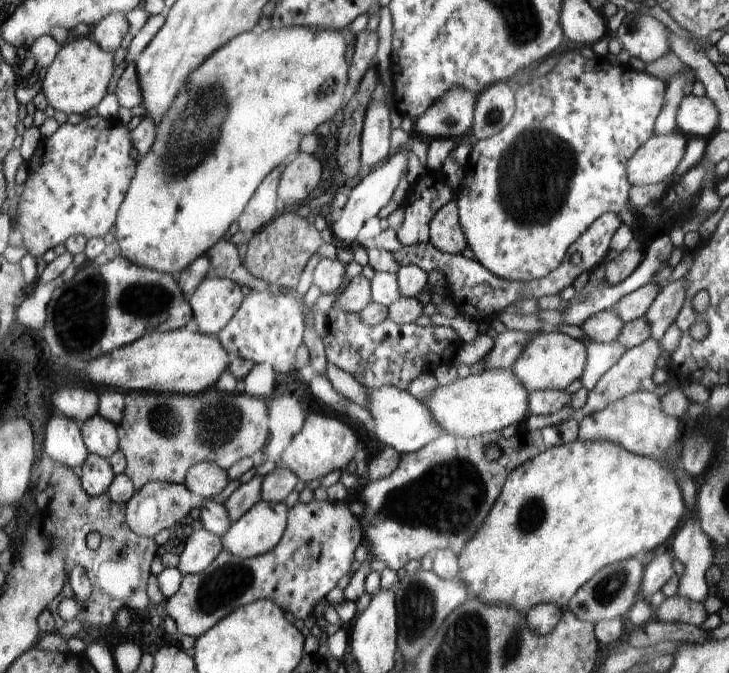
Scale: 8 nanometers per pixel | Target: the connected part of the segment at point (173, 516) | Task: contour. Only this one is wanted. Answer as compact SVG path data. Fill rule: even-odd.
M150 481L142 489L138 489L125 505L127 506L126 518L131 529L137 535L154 538L162 530L172 528L178 522L182 523L182 520L188 516L188 512L192 510L192 494L185 484Z

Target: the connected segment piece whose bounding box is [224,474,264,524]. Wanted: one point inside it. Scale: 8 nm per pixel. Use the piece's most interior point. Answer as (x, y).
(244, 498)

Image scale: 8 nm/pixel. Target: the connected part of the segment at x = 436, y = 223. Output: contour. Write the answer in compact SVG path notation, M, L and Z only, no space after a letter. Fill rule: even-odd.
M448 202L430 224L430 242L441 251L457 255L466 248L467 236L462 232L457 202Z

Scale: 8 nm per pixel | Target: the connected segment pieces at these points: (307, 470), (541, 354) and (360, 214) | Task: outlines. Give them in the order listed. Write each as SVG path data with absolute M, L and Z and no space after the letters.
M310 414L306 416L303 429L281 452L278 463L286 465L298 479L312 482L315 478L322 478L334 470L342 471L342 468L346 468L354 458L356 446L358 446L358 440L346 424L322 414Z
M557 329L544 331L532 336L519 360L512 365L515 377L523 383L529 394L544 389L564 391L574 380L583 376L587 364L586 342L560 333Z
M398 152L395 155L390 155L384 164L376 166L354 188L348 202L342 208L342 216L340 216L339 220L334 221L332 225L334 239L341 248L351 249L351 243L355 241L360 228L364 226L364 222L369 218L374 218L390 202L400 178L402 178L402 174L406 174L408 169L408 157L404 152Z

